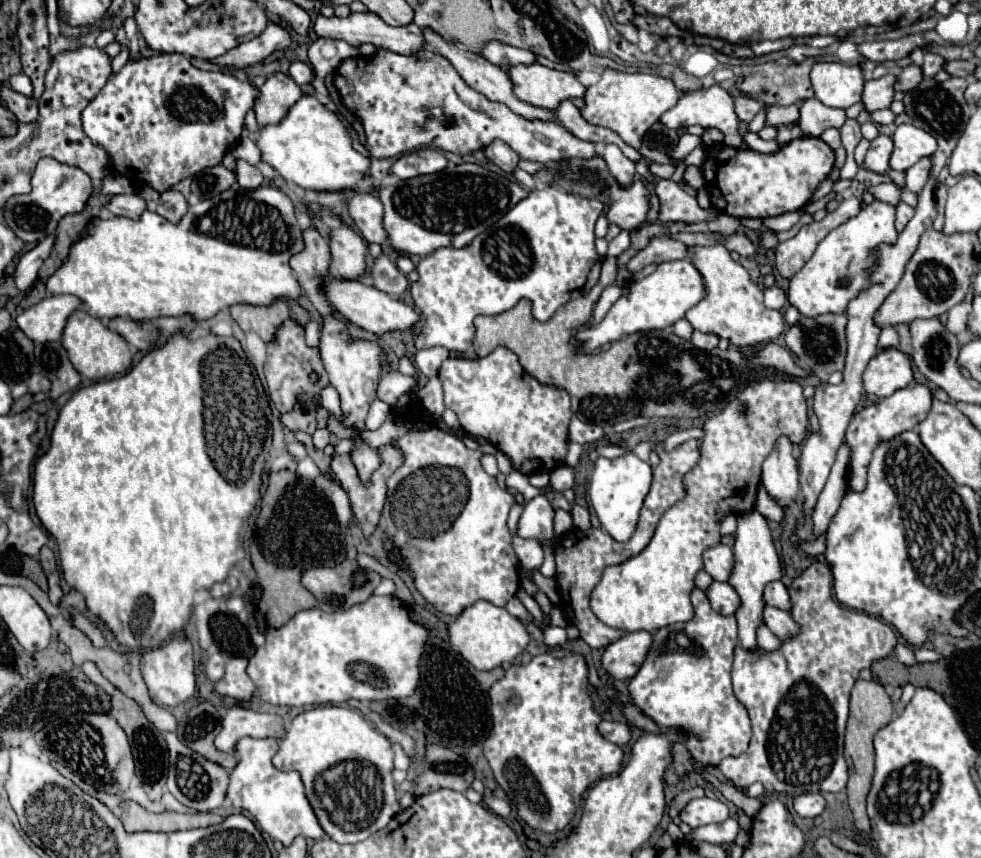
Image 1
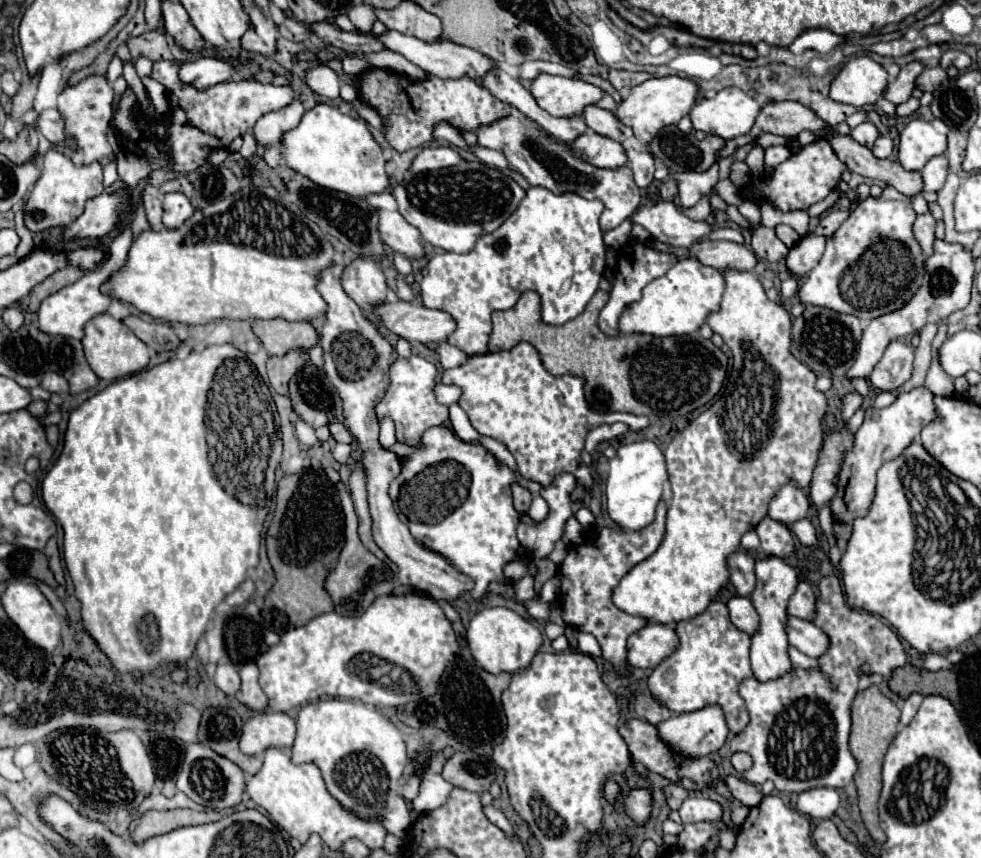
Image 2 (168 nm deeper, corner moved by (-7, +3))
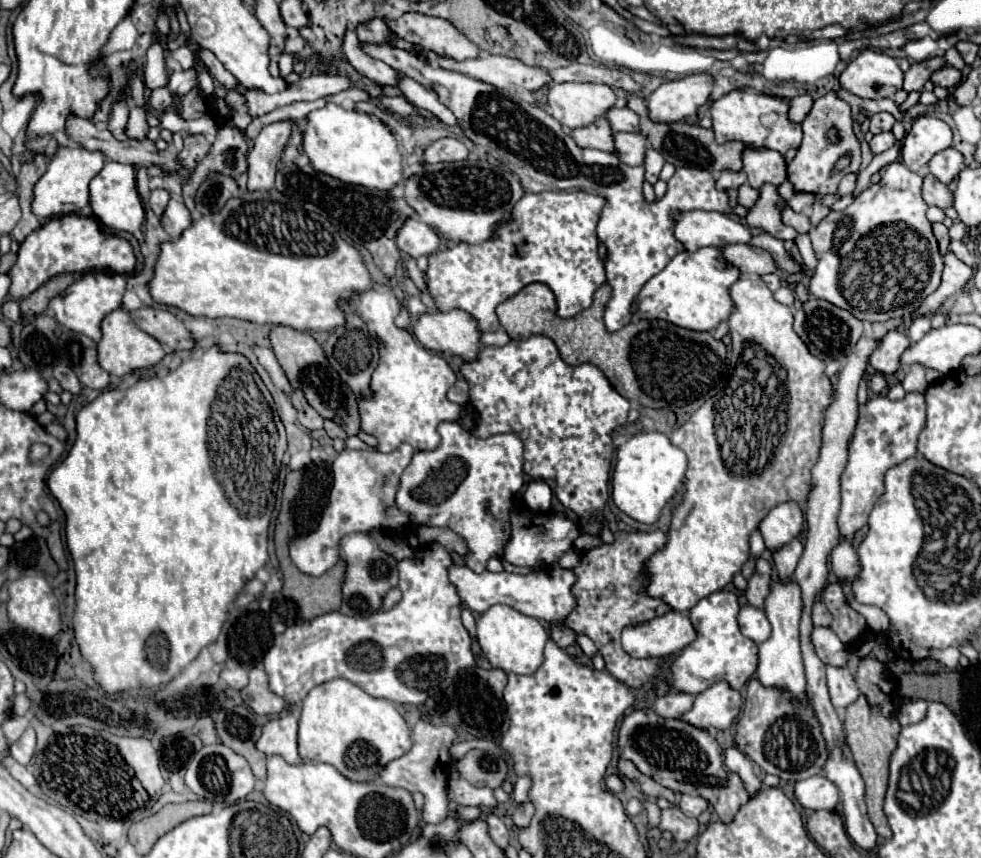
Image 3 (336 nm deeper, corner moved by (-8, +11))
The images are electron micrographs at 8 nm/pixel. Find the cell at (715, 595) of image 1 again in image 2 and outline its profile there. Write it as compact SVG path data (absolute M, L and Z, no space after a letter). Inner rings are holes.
M736 595L736 597L732 597L732 599L726 603L726 607L728 607L728 611L730 611L732 623L734 623L738 629L746 631L748 635L752 635L752 633L756 631L756 627L758 627L758 617L756 617L756 609L754 609L754 605L752 605L752 601L750 601L748 597Z

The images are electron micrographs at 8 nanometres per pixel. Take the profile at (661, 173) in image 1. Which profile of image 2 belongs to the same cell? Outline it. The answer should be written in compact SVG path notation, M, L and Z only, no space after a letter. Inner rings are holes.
M668 75L668 77L650 77L640 85L630 87L622 93L622 101L614 109L614 115L628 127L632 127L634 137L648 149L648 143L654 139L654 135L666 127L676 125L682 117L688 115L690 107L694 105L698 95L698 87L692 79Z

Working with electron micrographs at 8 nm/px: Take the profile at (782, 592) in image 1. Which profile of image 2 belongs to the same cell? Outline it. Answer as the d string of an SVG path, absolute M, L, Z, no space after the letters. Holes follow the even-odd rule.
M800 581L794 595L788 601L788 613L794 617L812 621L814 619L814 599L816 599L816 595L814 595L812 587L808 583Z

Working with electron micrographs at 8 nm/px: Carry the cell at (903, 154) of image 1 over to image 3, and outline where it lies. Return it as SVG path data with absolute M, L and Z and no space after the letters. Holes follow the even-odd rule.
M919 117L911 131L905 133L903 137L903 147L901 147L901 157L903 165L911 171L919 171L925 167L931 157L947 147L951 147L953 133L951 127L935 117Z

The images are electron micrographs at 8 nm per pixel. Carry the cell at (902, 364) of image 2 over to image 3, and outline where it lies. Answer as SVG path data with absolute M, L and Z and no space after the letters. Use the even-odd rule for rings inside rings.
M889 331L869 355L869 365L883 375L891 375L899 369L899 357L909 347L909 339L899 331Z

